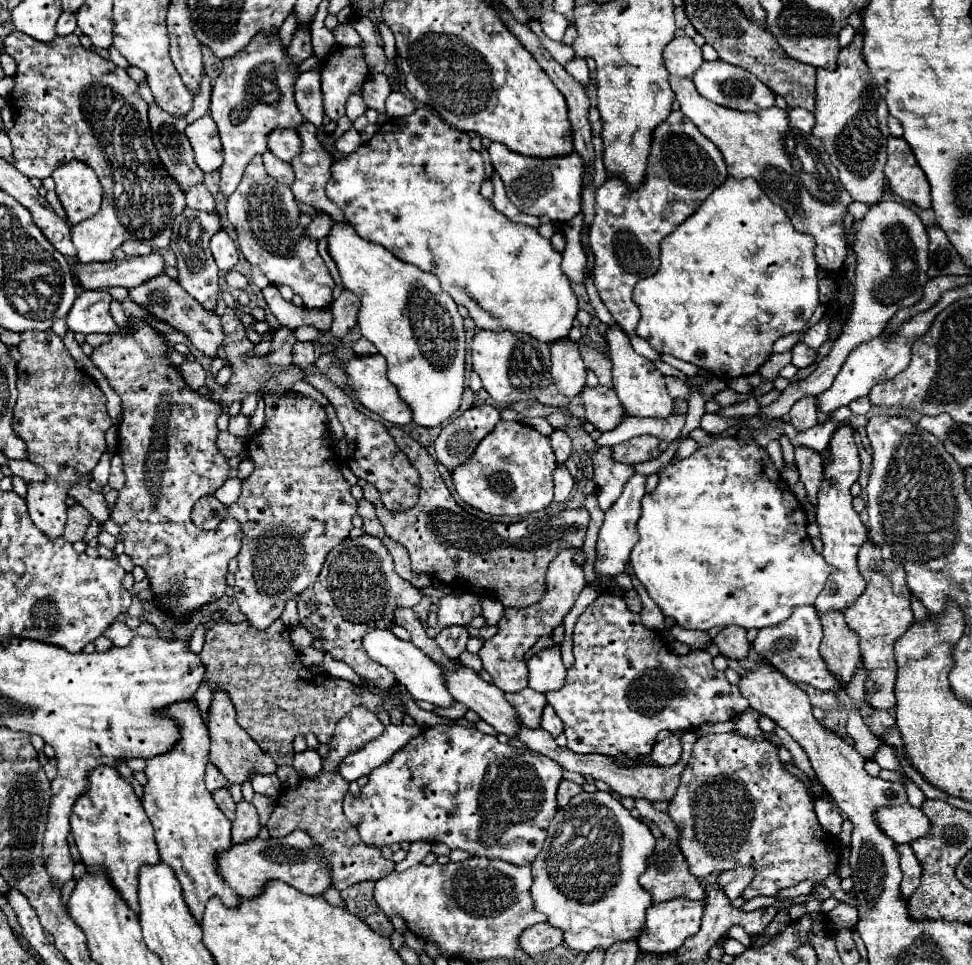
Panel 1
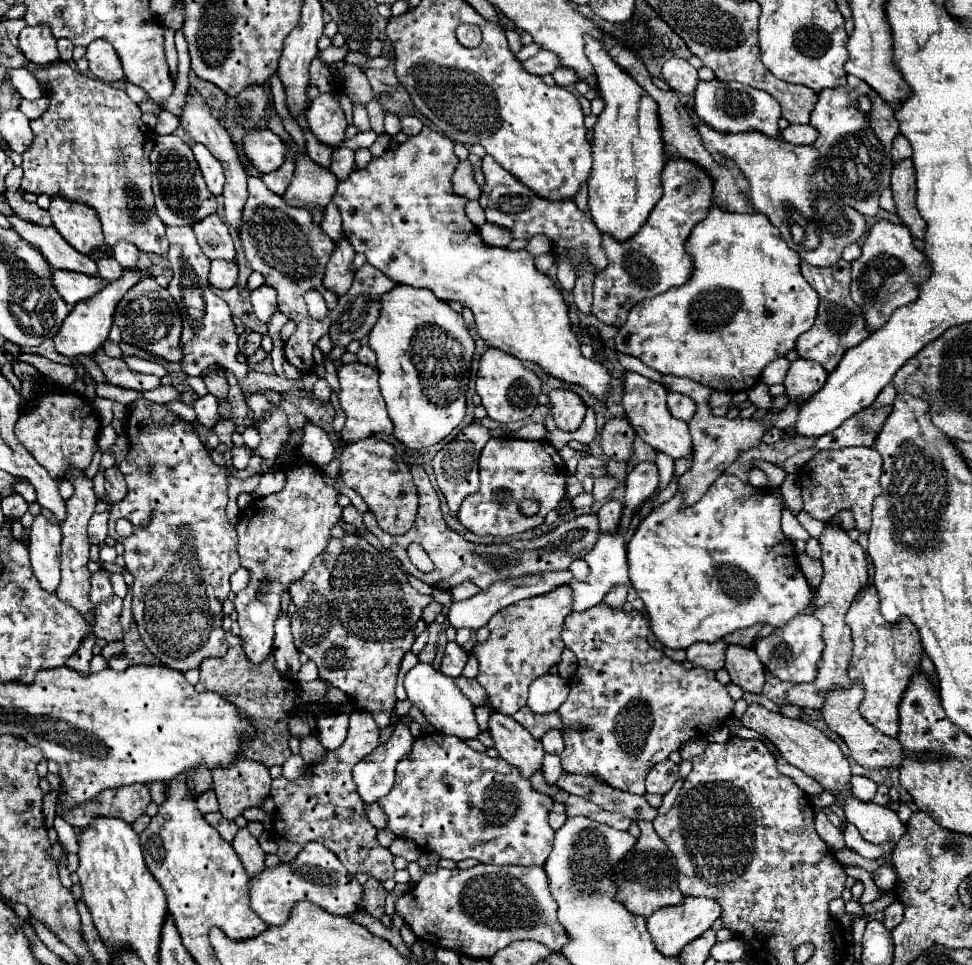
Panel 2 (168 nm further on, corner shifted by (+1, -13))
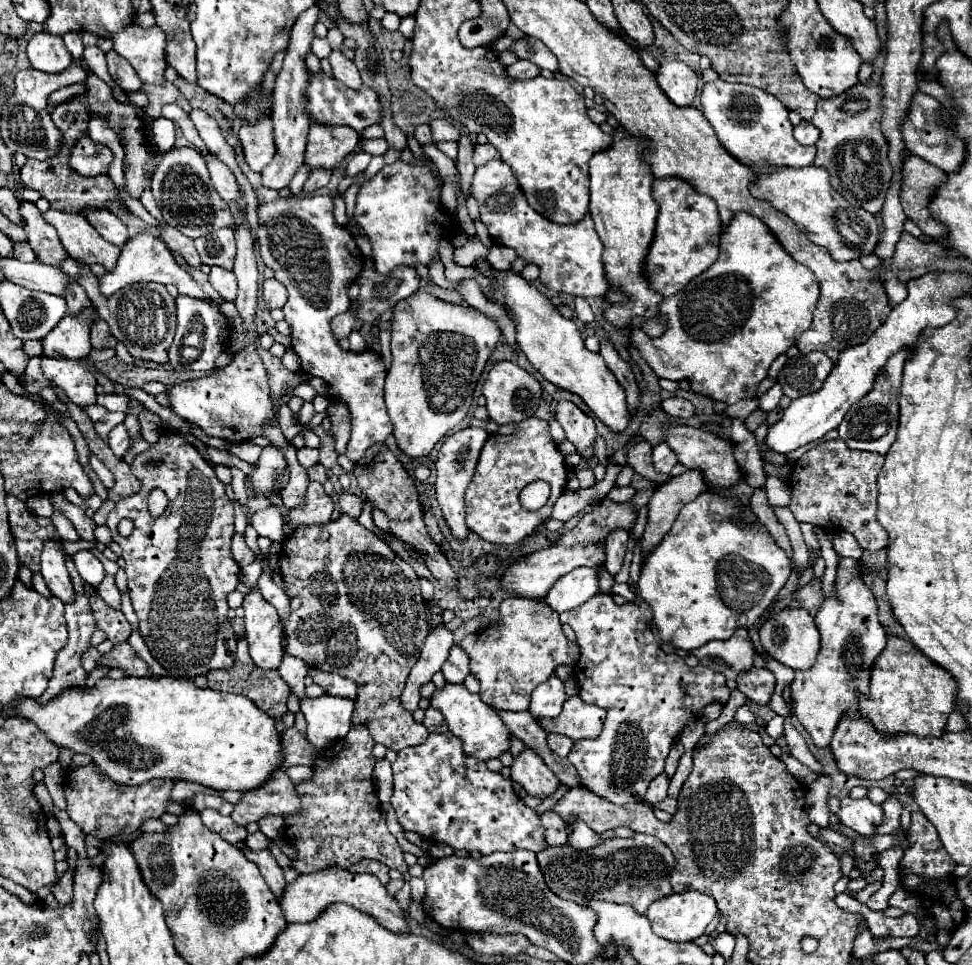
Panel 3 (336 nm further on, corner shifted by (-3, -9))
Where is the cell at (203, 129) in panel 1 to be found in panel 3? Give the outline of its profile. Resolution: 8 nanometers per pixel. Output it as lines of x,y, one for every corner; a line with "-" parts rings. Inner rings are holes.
209,155
209,161
207,161
207,167
209,167
209,173
211,173
211,181
213,181
213,187
215,191
221,195
221,199
233,203
241,197
241,191
239,191
239,185
233,177
233,173
229,171
227,165
223,165
217,155

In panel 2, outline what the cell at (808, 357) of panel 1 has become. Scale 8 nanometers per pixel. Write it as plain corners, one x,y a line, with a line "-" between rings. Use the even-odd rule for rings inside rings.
797,359
791,363
783,385
785,385
785,393
789,395
791,401
809,399
815,391
819,391
823,387
825,379
827,379
827,371
819,363
807,361
807,359

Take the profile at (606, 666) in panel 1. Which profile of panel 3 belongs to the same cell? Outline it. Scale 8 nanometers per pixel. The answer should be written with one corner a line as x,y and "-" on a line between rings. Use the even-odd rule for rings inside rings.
605,593
587,599
587,603
577,609
561,613
561,623
571,625
577,635
577,645
581,647
581,659
575,667
575,679
581,687
579,697
585,703
603,707
607,711
599,739
577,741
567,759
577,769
579,785
599,795
601,799
607,799
609,803
617,803
619,807
627,803
639,803
645,797
649,783
663,773
669,749
677,741
677,735
685,723
697,719
705,705
713,701
725,703
729,699
729,687
721,673
703,665
687,667
683,657
663,653
657,645
657,637
651,633
651,627
639,617
641,611
633,603
617,607
611,595

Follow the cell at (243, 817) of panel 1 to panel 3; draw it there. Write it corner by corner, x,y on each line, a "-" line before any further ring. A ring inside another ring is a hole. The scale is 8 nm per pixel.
245,849
245,857
259,867
259,871
261,871
263,879
267,881
269,889
275,893
277,899
281,899
287,883
285,883
285,877
283,877
283,869
277,865
273,855
269,851
251,851
251,849

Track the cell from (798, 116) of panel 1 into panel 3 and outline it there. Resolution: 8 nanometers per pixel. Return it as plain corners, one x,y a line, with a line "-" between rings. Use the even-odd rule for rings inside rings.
801,121
801,123
795,127
795,139
797,139
801,145
815,145
815,141
819,139
819,129
813,127
809,121

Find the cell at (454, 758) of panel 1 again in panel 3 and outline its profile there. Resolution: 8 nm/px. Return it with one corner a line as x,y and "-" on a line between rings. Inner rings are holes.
451,731
429,733
425,743
399,751
391,767
391,805
405,831
415,831
453,849
479,851
481,855
515,849
537,853
547,847
539,815
523,805
513,791
513,781
489,771
483,761
465,755

